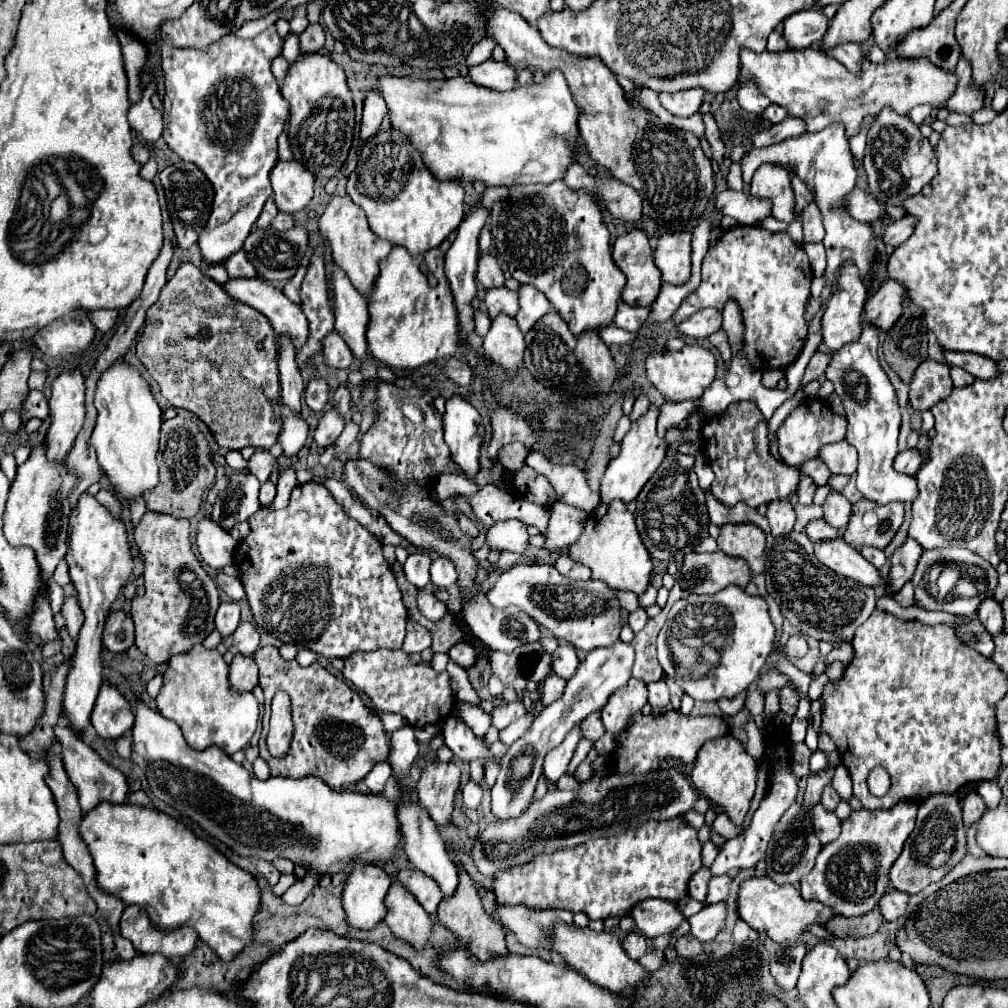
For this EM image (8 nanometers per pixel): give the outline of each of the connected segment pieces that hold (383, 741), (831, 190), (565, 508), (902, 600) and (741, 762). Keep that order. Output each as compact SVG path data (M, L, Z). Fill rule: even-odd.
M261 647L253 655L253 659L259 667L259 687L265 693L265 717L259 749L261 757L271 769L271 775L283 775L293 779L315 775L323 779L323 783L327 783L331 789L343 791L345 787L359 783L375 763L387 761L389 743L381 719L343 679L331 675L317 661L309 667L301 667L295 659L285 661L275 647ZM277 691L289 693L295 715L295 737L291 743L291 751L283 759L271 757L265 745L269 731L271 699Z
M831 125L819 133L801 133L799 137L791 137L791 139L785 139L785 141L769 145L769 147L751 149L741 159L741 177L743 177L745 185L749 185L753 173L763 163L779 163L783 167L789 167L793 171L793 175L797 175L809 187L817 207L821 209L823 225L827 231L825 239L823 239L823 245L827 249L827 265L821 278L813 278L811 295L818 297L826 286L832 286L836 270L846 261L853 261L857 265L863 281L869 285L871 279L875 277L875 269L883 261L883 257L875 245L871 223L855 221L843 209L843 199L855 187L855 177L857 177L857 171L851 161L849 141L843 135L843 127Z
M555 501L551 505L551 517L549 525L543 533L545 537L545 551L547 553L559 553L561 549L575 543L575 539L583 531L583 511L577 507L571 507L567 503Z
M907 583L897 595L895 595L895 601L899 603L899 605L903 605L903 607L909 607L909 605L913 605L913 585L911 583Z
M723 735L723 737L707 741L697 755L691 779L693 779L695 789L701 795L705 795L715 807L723 809L735 825L743 825L751 799L753 799L753 793L755 793L757 763L745 751L745 747L739 743L739 739L735 739L733 735Z

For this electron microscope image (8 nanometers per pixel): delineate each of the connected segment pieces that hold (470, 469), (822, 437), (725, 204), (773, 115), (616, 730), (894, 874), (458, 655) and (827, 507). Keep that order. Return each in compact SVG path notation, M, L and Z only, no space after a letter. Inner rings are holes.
M459 395L447 401L447 411L443 415L445 443L449 445L453 463L463 475L475 477L479 471L479 451L485 427L477 409Z
M803 399L777 429L779 455L783 457L783 463L799 467L807 459L816 457L819 447L833 443L835 439L845 439L845 429L847 421L841 415L837 415L823 399Z
M723 191L717 195L717 211L721 215L729 215L741 225L755 225L771 215L771 201L765 197L745 195L743 191Z
M771 103L763 113L761 113L761 119L765 121L771 121L771 123L781 123L783 119L787 117L787 111L783 111L783 107Z
M629 679L629 683L621 689L617 689L607 705L601 711L603 723L605 723L605 735L594 744L595 749L601 755L609 757L615 749L615 737L625 731L627 719L641 711L647 703L647 685L641 679Z
M931 795L919 805L915 831L903 845L901 855L889 871L889 881L897 891L907 895L919 893L929 883L939 881L967 853L965 825L961 821L961 803L955 795Z
M459 643L459 645L455 645L455 647L449 651L449 657L451 657L457 665L461 665L461 667L465 667L465 669L469 669L469 667L473 667L473 665L477 663L477 651L475 651L475 647L469 645L469 643Z
M833 491L825 503L823 503L823 513L825 513L825 519L831 527L839 529L843 525L849 523L849 517L851 517L851 503L849 499L841 493L841 491Z

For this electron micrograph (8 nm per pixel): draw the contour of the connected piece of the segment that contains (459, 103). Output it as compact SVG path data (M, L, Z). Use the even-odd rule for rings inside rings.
M553 69L543 75L541 83L531 81L529 85L515 87L509 91L491 91L471 83L469 79L457 75L443 81L421 81L421 79L395 79L381 77L379 91L391 111L391 125L403 131L415 149L423 153L423 161L431 167L431 173L439 179L467 179L483 181L485 185L505 185L511 183L543 183L549 185L563 179L569 165L575 163L577 147L577 117L579 107L571 95L571 89L561 71Z

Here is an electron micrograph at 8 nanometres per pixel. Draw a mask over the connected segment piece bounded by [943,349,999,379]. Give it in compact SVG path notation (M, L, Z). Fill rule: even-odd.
M943 349L943 355L949 365L957 365L957 367L965 369L967 373L975 375L977 379L995 379L999 375L995 361L985 359L983 355L955 353L955 351L947 351L947 349Z

